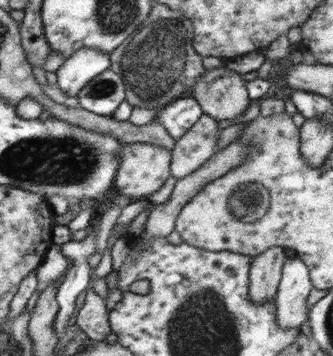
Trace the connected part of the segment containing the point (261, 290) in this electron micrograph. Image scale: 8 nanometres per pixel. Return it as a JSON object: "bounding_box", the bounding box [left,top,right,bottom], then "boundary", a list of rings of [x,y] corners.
{"bounding_box":[249,246,285,304],"boundary":[[[276,246],[269,247],[261,254],[253,256],[250,264],[249,296],[254,304],[272,300],[285,260],[284,249]]]}

